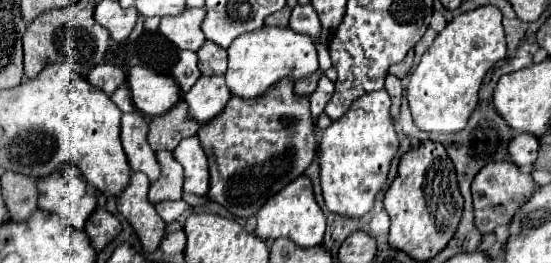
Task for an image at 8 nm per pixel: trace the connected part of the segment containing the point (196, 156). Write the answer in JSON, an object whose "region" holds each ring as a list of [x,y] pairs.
{"region":[[[196,136],[184,138],[174,148],[176,160],[184,166],[184,192],[206,196],[208,192],[208,158]]]}

